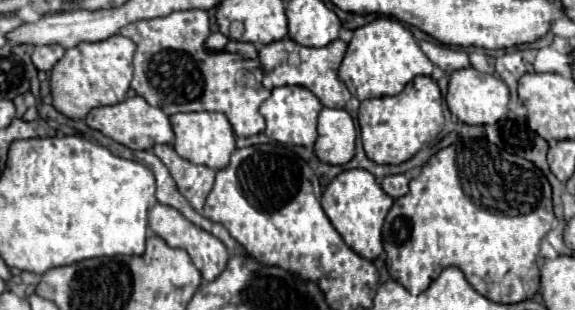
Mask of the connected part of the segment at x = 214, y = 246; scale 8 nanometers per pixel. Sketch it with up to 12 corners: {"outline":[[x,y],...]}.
{"outline":[[156,202],[148,226],[186,250],[204,280],[226,268],[228,250],[216,236]]}

